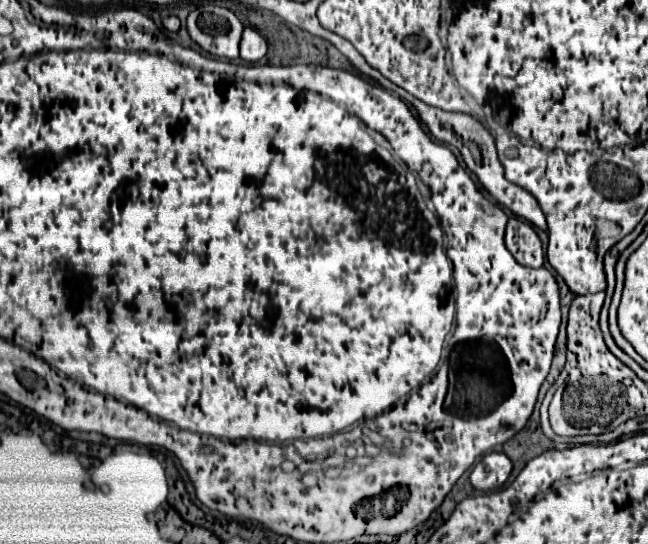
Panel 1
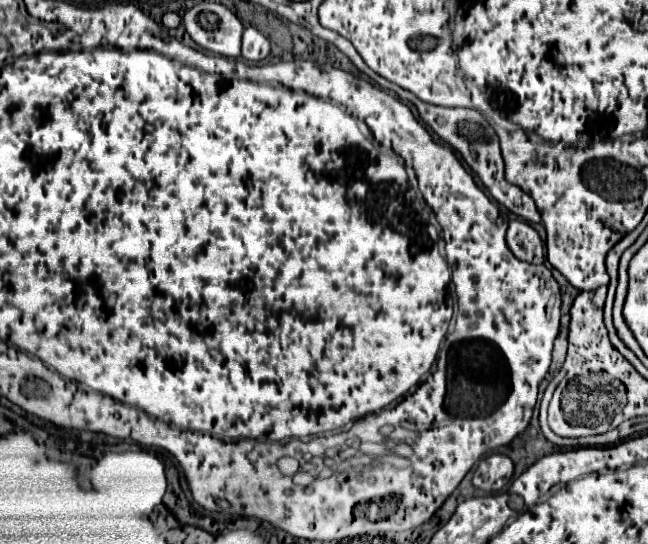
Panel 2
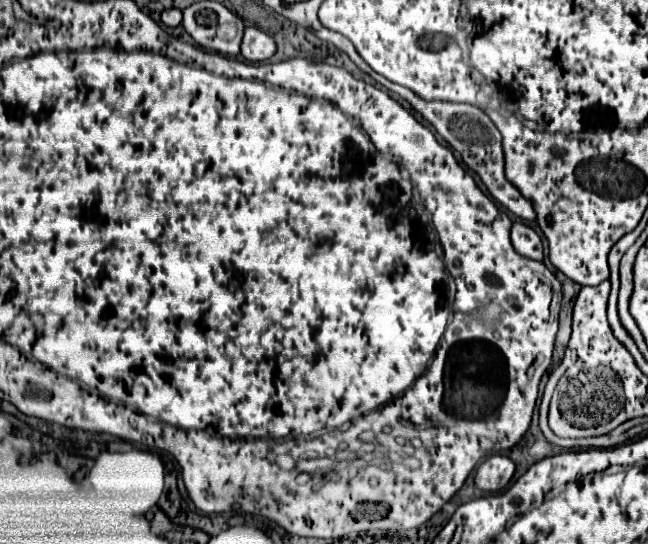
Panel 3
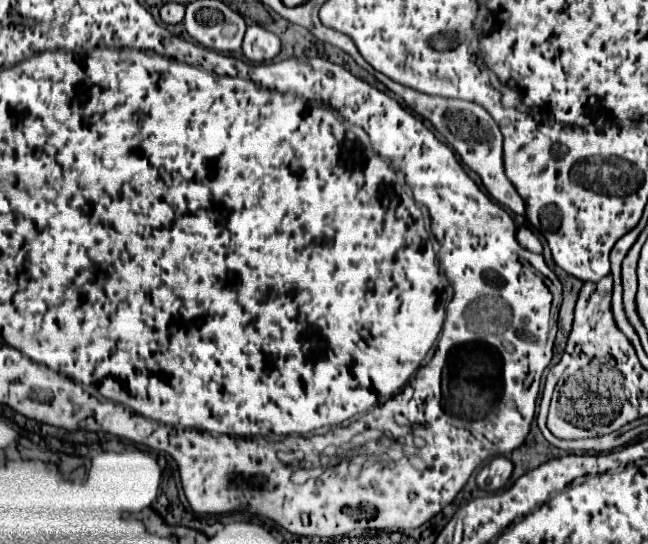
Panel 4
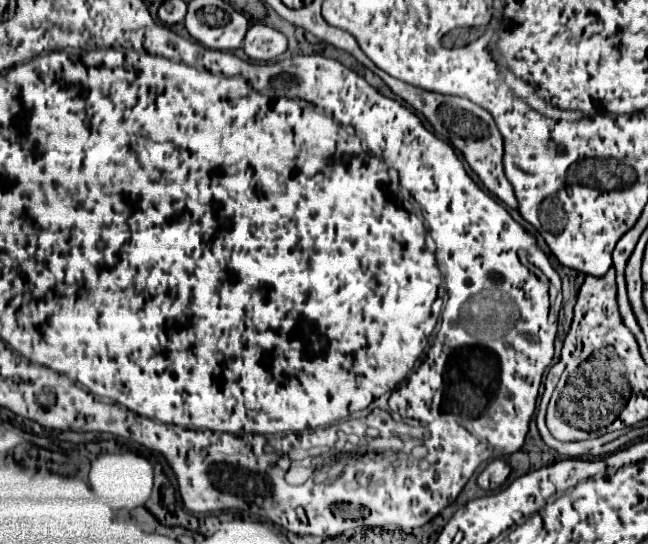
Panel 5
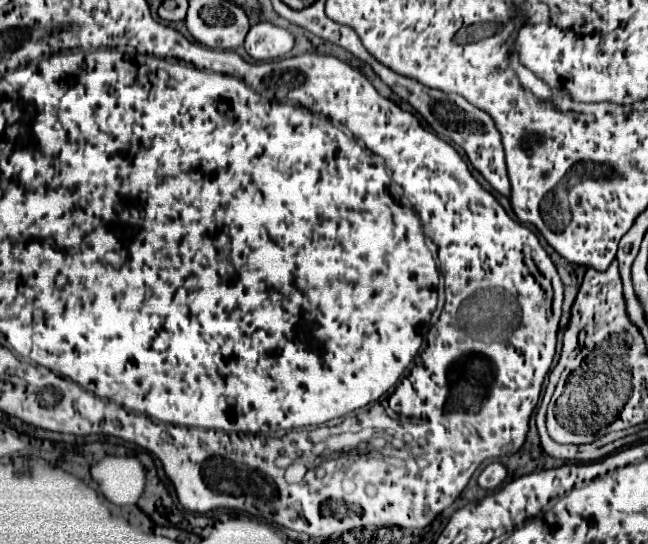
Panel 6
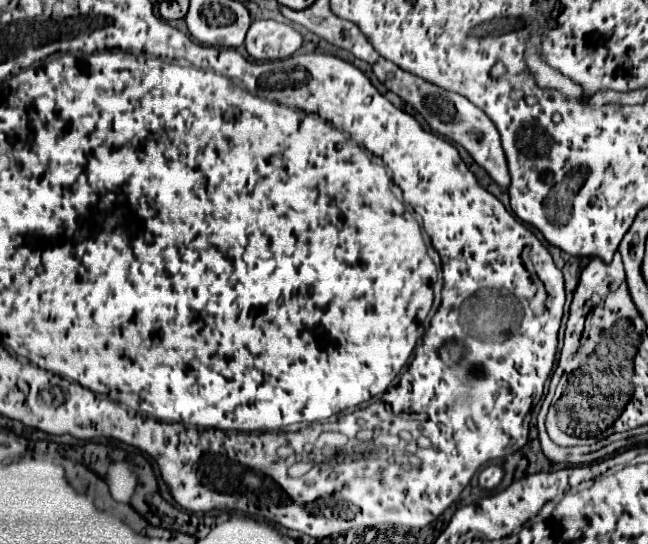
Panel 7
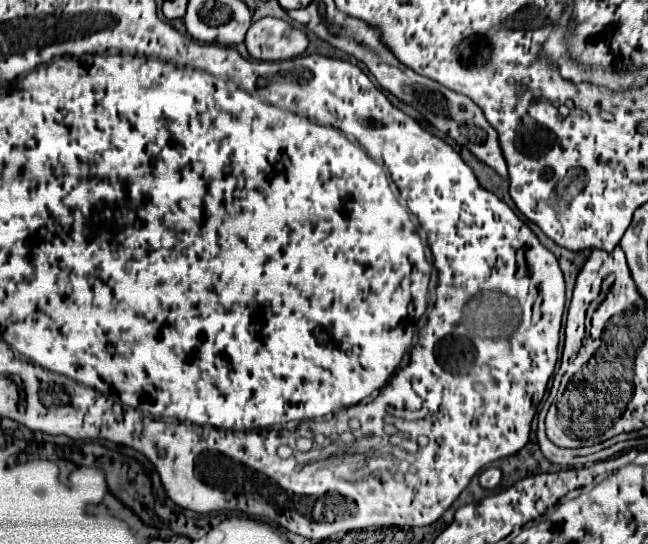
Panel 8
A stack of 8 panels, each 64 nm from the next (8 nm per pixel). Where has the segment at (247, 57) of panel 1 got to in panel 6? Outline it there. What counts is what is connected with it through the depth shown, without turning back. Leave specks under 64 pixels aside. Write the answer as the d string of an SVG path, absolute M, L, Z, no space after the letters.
M258 22L250 28L244 48L255 61L282 58L294 48L294 34L272 22Z

